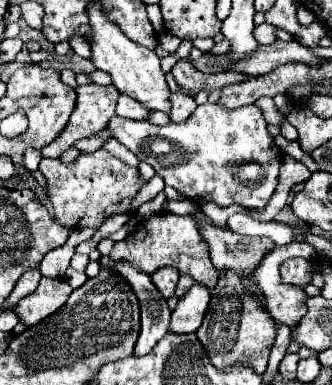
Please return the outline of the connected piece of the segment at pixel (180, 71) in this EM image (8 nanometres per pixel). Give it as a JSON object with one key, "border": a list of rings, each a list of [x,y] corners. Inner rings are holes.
{"border":[[[180,60],[176,62],[176,66],[172,68],[172,74],[176,78],[176,84],[188,94],[188,96],[196,96],[200,90],[216,90],[216,88],[224,88],[228,84],[246,80],[248,76],[238,74],[238,72],[220,72],[220,74],[202,74],[198,72],[190,62]]]}

